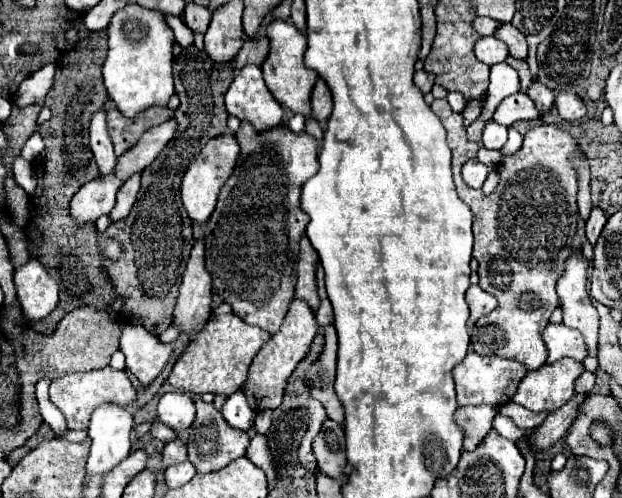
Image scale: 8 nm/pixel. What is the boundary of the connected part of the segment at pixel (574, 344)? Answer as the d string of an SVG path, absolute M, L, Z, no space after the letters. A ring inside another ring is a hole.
M548 324L544 330L544 342L548 346L548 364L562 360L562 358L574 358L582 362L586 358L586 348L584 348L584 338L580 332L564 326L564 324Z

